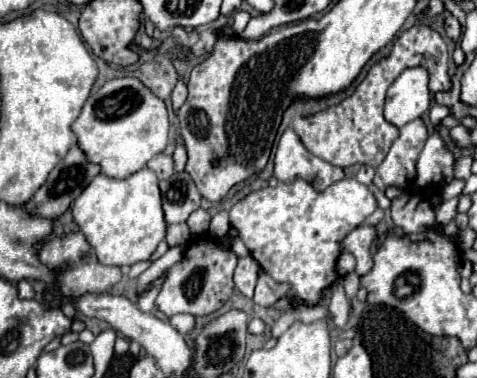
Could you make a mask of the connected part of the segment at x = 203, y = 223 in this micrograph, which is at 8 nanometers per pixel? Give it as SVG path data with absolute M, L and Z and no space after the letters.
M198 208L196 212L192 212L192 216L186 220L186 224L190 226L190 230L194 234L204 234L208 232L208 226L210 226L210 214L202 208Z

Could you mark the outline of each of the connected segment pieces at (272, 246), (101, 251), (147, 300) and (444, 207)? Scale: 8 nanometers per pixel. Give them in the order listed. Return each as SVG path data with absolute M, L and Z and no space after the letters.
M344 178L336 184L332 184L330 188L326 188L324 192L316 192L312 188L312 184L308 184L304 180L296 180L292 184L278 182L276 188L268 186L264 190L256 190L256 192L248 194L244 200L240 200L230 210L230 222L234 228L238 228L244 244L248 246L252 258L262 266L262 270L268 272L276 282L292 284L288 298L284 298L276 304L276 308L288 312L288 310L292 310L290 298L300 298L308 306L312 306L320 300L320 292L324 288L328 288L338 278L336 256L340 250L340 240L348 232L358 228L376 208L378 208L378 204L376 204L374 194L354 178Z
M142 168L124 180L112 180L104 174L98 174L76 198L72 216L80 232L96 250L98 260L106 266L122 268L140 260L148 260L166 234L158 178L150 168Z
M164 272L164 276L160 276L158 280L150 282L150 286L140 292L140 296L138 296L138 308L140 308L142 312L152 312L152 310L154 310L154 300L156 300L156 296L158 296L164 280L166 280L166 274L168 274L168 272Z
M452 198L440 204L440 208L436 210L436 224L434 224L436 230L442 230L450 220L454 220L456 206L458 206L458 198Z

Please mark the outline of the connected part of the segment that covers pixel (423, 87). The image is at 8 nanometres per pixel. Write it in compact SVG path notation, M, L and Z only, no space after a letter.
M406 68L388 88L384 118L396 128L420 118L430 108L428 72L424 68Z

